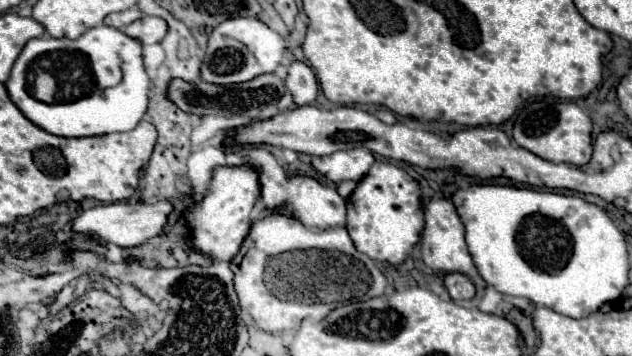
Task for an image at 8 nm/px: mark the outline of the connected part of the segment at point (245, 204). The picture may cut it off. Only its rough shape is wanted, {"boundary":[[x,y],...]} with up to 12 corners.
{"boundary":[[217,167],[185,215],[191,247],[231,261],[259,201],[255,169]]}

